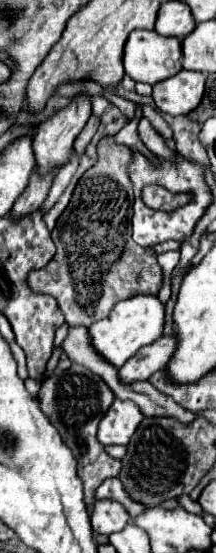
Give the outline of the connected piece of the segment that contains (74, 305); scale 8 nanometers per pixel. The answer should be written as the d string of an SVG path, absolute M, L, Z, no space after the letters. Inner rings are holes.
M105 136L97 144L97 154L97 164L81 176L69 206L51 232L57 248L53 260L45 268L29 274L29 286L39 294L57 298L69 326L91 326L107 318L117 302L137 294L155 296L163 284L163 270L157 264L153 248L137 246L129 234L129 218L133 216L129 164L133 160L133 150L117 144L113 136Z

